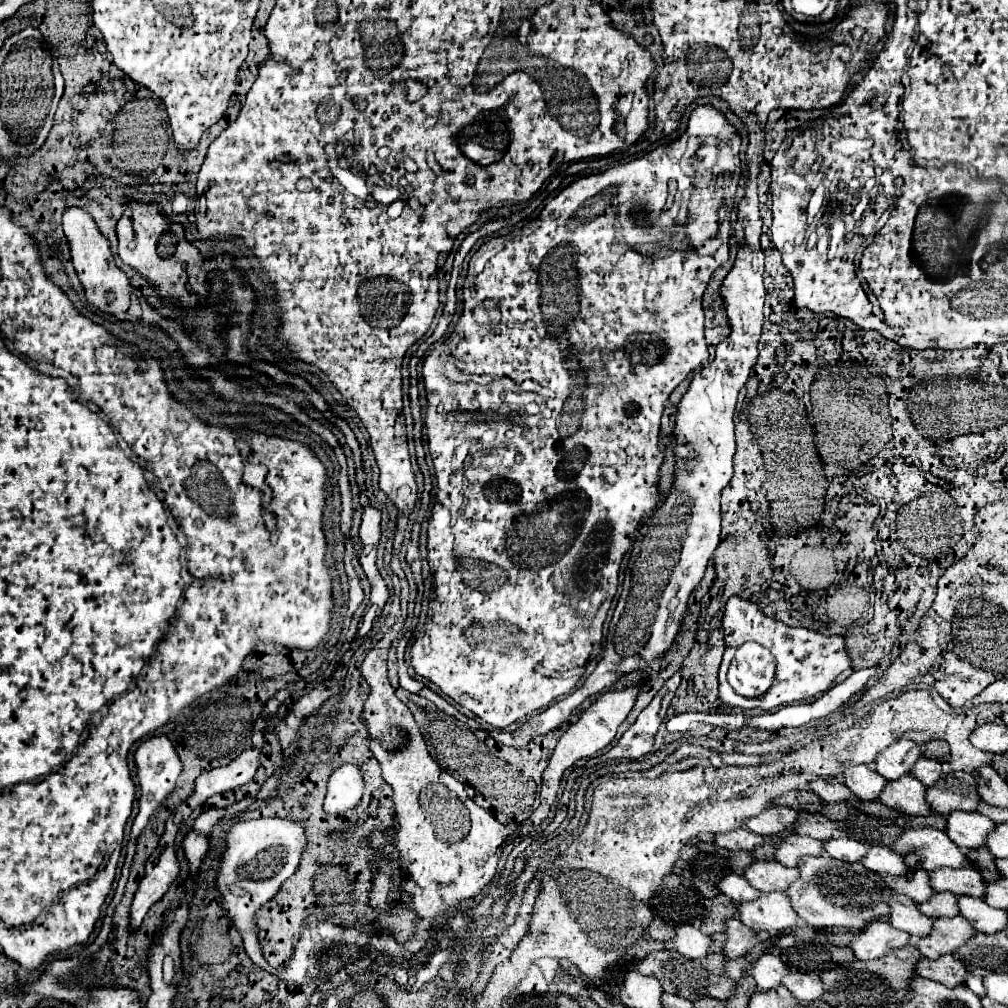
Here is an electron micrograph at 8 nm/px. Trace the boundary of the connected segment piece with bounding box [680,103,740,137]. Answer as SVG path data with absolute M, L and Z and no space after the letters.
M706 103L706 105L698 105L692 111L692 115L688 119L688 129L680 137L690 137L690 135L698 135L698 137L710 137L710 135L714 135L714 137L740 137L738 133L728 135L730 127L734 127L734 125L730 125L726 115L720 109L716 109L714 105Z

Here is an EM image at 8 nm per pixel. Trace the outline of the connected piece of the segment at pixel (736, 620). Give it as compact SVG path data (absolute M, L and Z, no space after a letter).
M732 595L726 603L724 617L722 617L722 629L724 629L724 643L726 647L738 649L744 641L752 639L770 649L778 663L778 675L772 683L770 691L766 695L748 699L740 697L732 691L726 679L720 679L720 701L724 707L740 707L740 709L764 709L770 711L774 707L784 705L796 705L800 701L812 699L818 693L830 689L830 683L848 667L852 667L852 659L846 651L846 637L844 635L822 635L810 629L802 627L786 627L784 623L776 621L774 617L768 617L756 603L750 599L742 599L740 595Z

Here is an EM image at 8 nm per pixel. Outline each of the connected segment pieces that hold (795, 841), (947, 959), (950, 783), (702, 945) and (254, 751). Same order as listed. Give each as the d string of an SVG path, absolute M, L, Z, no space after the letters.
M788 835L776 851L776 861L780 861L786 867L800 867L802 857L806 857L806 855L824 855L822 845L824 845L822 841L812 839L812 837Z
M944 955L944 957L936 959L936 961L928 961L924 957L924 959L918 961L916 971L918 971L918 977L938 981L938 983L942 983L946 987L966 985L966 979L968 979L968 969L954 955Z
M954 771L942 775L942 779L926 791L926 801L934 813L950 815L950 811L976 811L980 803L978 781L974 773Z
M682 925L676 929L676 939L674 939L674 947L690 959L702 959L710 953L712 947L712 939L708 935L704 935L700 929L692 927L692 925Z
M260 743L256 747L248 747L246 751L242 751L240 757L236 757L228 765L212 769L210 771L210 775L212 775L212 787L210 787L210 791L206 791L206 793L210 793L206 797L238 789L238 787L246 785L248 781L252 781L254 775L256 775L256 771L258 771L258 767L260 767L262 745L264 743Z

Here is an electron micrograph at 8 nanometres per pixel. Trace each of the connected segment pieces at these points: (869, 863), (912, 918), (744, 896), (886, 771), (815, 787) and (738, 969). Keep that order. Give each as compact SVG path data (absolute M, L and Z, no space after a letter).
M870 847L868 855L862 859L862 865L876 871L876 873L884 873L884 875L906 875L910 873L910 869L906 867L906 861L892 851L890 847Z
M892 895L890 905L892 905L892 911L890 911L888 921L892 927L906 931L910 935L916 935L916 937L928 935L932 931L932 919L922 915L918 911L918 903L914 903L910 897Z
M726 875L722 881L720 881L720 891L724 895L728 895L732 901L736 903L742 903L742 901L750 901L750 899L758 899L760 891L754 889L744 877L740 875Z
M902 739L890 745L886 751L882 751L882 755L878 755L876 771L888 781L894 781L894 779L900 779L902 775L910 775L914 763L920 757L922 757L920 745L916 745L914 741Z
M838 779L812 781L810 789L826 803L840 803L840 801L848 801L852 797L852 791Z
M738 959L738 961L726 961L726 975L734 981L740 981L744 977L744 973L750 969L750 963L746 959Z

